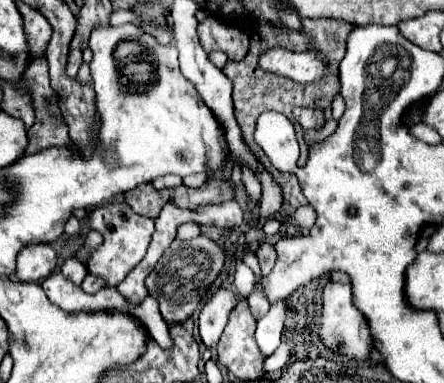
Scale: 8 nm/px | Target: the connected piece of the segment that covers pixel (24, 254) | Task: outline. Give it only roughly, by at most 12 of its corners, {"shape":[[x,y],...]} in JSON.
{"shape":[[26,245],[16,259],[20,281],[44,281],[58,267],[52,245]]}

